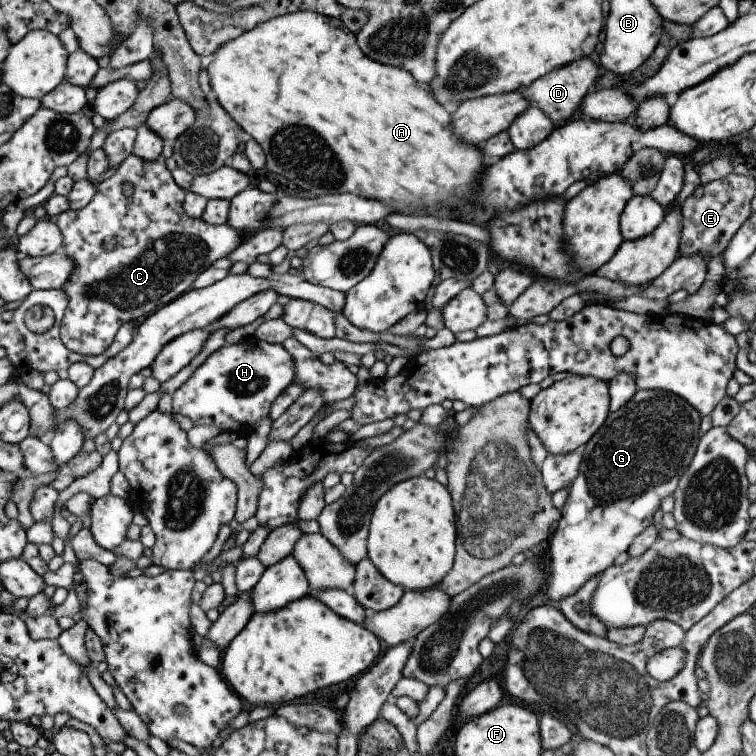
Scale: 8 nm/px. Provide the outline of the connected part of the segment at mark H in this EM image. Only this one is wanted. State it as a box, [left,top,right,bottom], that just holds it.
[171,337,296,433]

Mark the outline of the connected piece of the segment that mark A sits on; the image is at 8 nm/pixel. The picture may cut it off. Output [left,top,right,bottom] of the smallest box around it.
[206,11,483,218]

